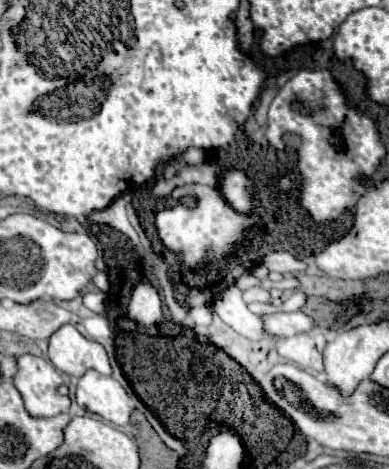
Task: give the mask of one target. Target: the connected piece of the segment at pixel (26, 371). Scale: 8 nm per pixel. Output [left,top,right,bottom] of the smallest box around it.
[16,354,70,416]

